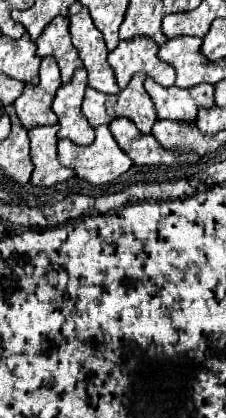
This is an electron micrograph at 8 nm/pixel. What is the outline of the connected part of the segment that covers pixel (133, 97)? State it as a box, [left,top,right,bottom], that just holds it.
[82,73,156,135]

